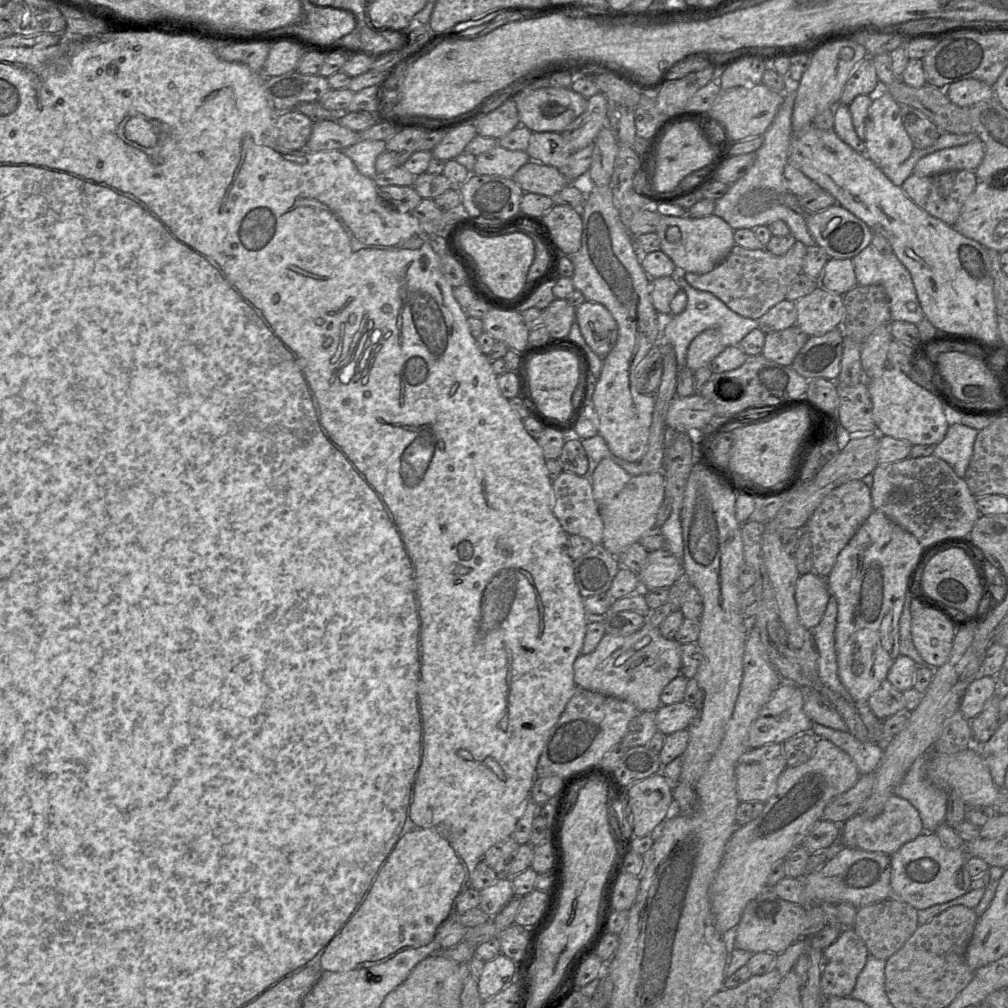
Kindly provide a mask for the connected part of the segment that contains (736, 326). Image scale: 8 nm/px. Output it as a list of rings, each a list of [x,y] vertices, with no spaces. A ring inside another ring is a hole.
[[[676,267],[671,276],[675,283],[679,285],[687,295],[687,305],[685,310],[673,316],[662,329],[660,335],[659,347],[668,344],[672,347],[678,368],[686,366],[686,356],[690,343],[701,332],[707,329],[719,329],[723,336],[723,343],[726,347],[739,345],[741,340],[749,334],[752,330],[759,327],[758,320],[743,317],[732,311],[724,302],[712,293],[700,291],[693,288],[685,279],[685,272],[683,269]]]

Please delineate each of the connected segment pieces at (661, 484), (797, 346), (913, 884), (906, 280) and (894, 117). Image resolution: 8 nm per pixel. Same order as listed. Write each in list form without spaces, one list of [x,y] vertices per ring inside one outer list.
[[[602,459],[592,477],[594,499],[603,521],[604,548],[618,557],[631,544],[656,526],[656,517],[665,498],[665,479],[662,472],[630,475],[612,459]]]
[[[797,325],[766,334],[761,355],[783,366],[791,366],[809,336]]]
[[[921,833],[890,855],[890,885],[894,898],[921,910],[966,894],[973,879],[966,870],[968,857],[965,850],[946,847],[935,833]]]
[[[868,245],[859,254],[852,258],[857,284],[882,285],[888,296],[890,315],[892,321],[905,321],[918,324],[925,318],[917,297],[912,277],[907,268],[893,253],[882,255],[873,245]]]
[[[885,90],[869,94],[872,98],[865,119],[865,154],[880,169],[884,166],[904,162],[914,150],[913,143],[906,132],[902,117],[901,105]]]

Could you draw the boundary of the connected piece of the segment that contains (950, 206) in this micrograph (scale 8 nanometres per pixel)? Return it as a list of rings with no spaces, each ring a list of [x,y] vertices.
[[[955,170],[932,176],[910,175],[901,185],[904,193],[920,208],[944,223],[954,226],[962,206],[977,185],[974,171]]]

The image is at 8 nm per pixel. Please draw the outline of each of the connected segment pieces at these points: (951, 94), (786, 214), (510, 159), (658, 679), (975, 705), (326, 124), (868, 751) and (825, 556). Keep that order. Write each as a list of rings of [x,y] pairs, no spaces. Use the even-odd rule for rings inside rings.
[[[973,78],[951,83],[946,87],[945,93],[948,99],[958,107],[970,107],[994,97],[992,86]]]
[[[789,87],[789,89],[783,93],[783,101],[771,125],[762,135],[763,143],[755,152],[756,156],[752,167],[743,177],[729,185],[729,188],[723,197],[715,200],[713,214],[727,222],[733,230],[753,229],[760,225],[767,226],[774,221],[781,220],[786,223],[794,238],[808,247],[815,246],[816,242],[807,228],[805,219],[792,209],[786,206],[775,206],[752,216],[741,215],[737,210],[737,204],[740,198],[750,191],[756,189],[772,189],[778,192],[788,192],[785,187],[783,172],[785,166],[788,164],[788,150],[792,136],[791,119],[795,99],[796,90],[795,88]]]
[[[497,144],[492,149],[476,156],[473,173],[513,178],[515,173],[529,161],[531,158],[526,151],[507,150]]]
[[[645,622],[640,630],[630,635],[605,633],[592,653],[580,654],[573,665],[574,682],[576,686],[586,690],[629,702],[639,712],[656,711],[661,706],[662,690],[677,676],[682,675],[681,667],[681,643],[675,639],[666,639],[658,627]]]
[[[993,676],[974,680],[966,689],[960,703],[960,711],[967,720],[974,719],[982,712],[985,704],[995,696],[996,681]]]
[[[337,120],[319,121],[313,129],[306,149],[311,152],[343,150],[359,141],[359,133],[341,126]]]
[[[822,725],[813,734],[831,741],[846,752],[855,762],[860,775],[874,773],[874,768],[879,765],[882,758],[883,749],[878,744],[862,742],[849,732]]]
[[[852,480],[840,485],[827,494],[803,528],[810,535],[812,543],[813,571],[827,577],[839,553],[853,538],[860,526],[873,512],[871,489],[862,480]]]

